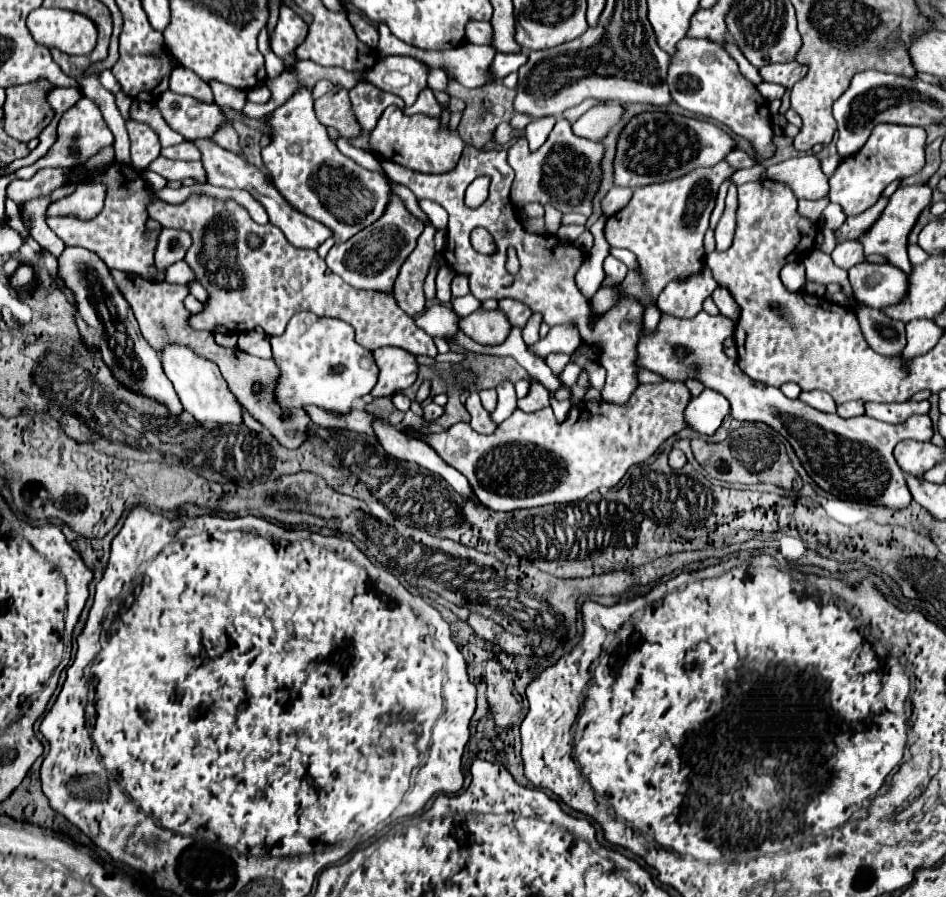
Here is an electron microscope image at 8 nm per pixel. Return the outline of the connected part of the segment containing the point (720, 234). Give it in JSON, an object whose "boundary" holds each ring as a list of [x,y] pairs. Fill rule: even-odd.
{"boundary":[[[730,185],[728,197],[726,197],[726,209],[714,229],[716,251],[726,251],[732,245],[734,229],[736,229],[736,209],[738,209],[738,191],[736,191],[736,185]]]}

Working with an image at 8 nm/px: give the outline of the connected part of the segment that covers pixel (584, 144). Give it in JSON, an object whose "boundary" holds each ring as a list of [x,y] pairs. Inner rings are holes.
{"boundary":[[[558,119],[546,145],[538,149],[538,153],[530,153],[528,141],[518,139],[508,149],[508,165],[514,169],[516,179],[512,183],[512,201],[516,207],[524,207],[526,203],[538,201],[540,205],[550,203],[560,213],[592,213],[592,199],[598,191],[602,171],[600,159],[604,155],[604,147],[600,143],[586,141],[582,137],[574,137],[570,121]]]}

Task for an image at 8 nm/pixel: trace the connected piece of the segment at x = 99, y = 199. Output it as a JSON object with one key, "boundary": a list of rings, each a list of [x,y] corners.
{"boundary":[[[92,181],[80,183],[70,197],[64,197],[64,199],[52,203],[48,207],[48,215],[50,213],[76,215],[82,219],[96,217],[104,205],[104,191],[106,191],[106,187],[102,187],[98,183],[92,183]]]}

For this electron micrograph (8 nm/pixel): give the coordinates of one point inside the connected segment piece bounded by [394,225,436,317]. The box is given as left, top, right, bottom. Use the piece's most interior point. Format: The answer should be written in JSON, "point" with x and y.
{"point":[408,287]}

